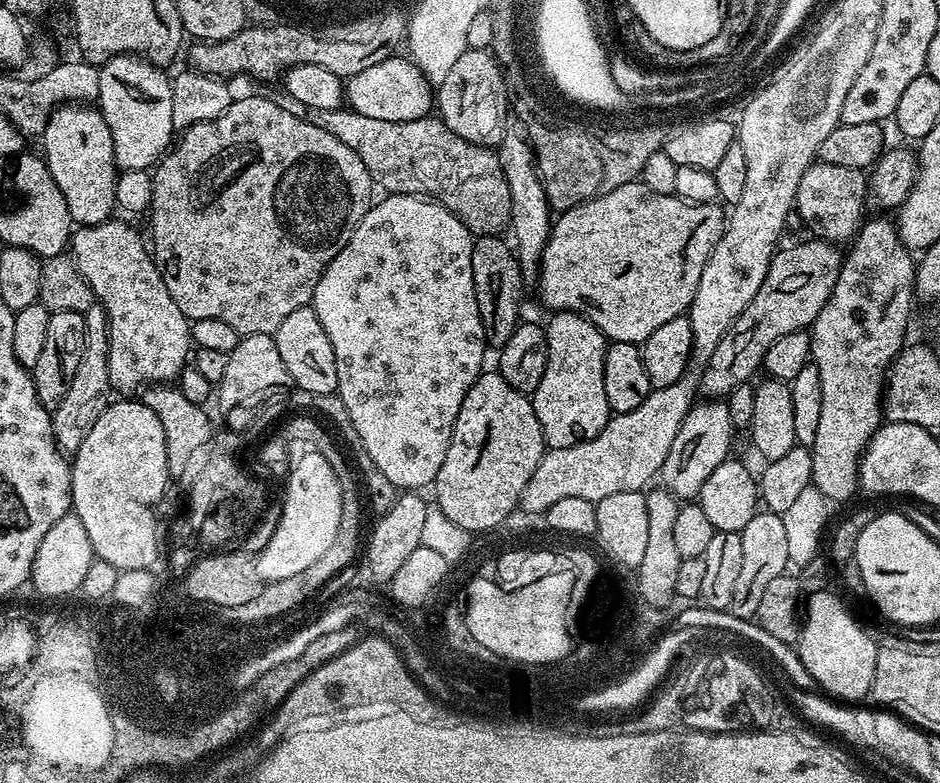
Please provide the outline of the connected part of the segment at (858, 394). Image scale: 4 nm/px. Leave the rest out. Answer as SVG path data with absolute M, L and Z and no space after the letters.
M880 214L861 223L860 231L851 241L852 249L843 257L838 282L834 282L834 290L830 298L826 298L826 306L822 306L818 318L810 326L810 360L818 370L822 386L822 415L818 417L818 434L814 434L814 442L810 446L812 484L822 490L830 502L848 500L858 492L860 457L882 423L882 397L888 369L906 344L904 331L908 328L908 310L914 301L917 261L900 241L895 223L886 217Z

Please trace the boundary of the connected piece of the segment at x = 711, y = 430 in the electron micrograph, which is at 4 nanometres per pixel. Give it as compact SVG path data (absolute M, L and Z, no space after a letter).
M708 398L695 403L683 420L666 460L660 467L661 485L682 502L695 499L699 495L703 482L710 478L715 467L729 459L732 435L734 435L734 429L730 422L727 401Z

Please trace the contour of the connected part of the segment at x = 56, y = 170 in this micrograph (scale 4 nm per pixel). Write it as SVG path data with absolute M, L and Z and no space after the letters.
M66 103L56 108L48 117L42 142L42 159L58 190L62 190L62 198L66 198L73 225L101 224L113 219L117 211L118 169L114 158L114 138L110 138L110 126L106 126L106 118L99 107L87 103Z

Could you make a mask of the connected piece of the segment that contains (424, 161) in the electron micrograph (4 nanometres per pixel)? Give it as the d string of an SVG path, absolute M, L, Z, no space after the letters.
M244 73L227 77L226 84L232 101L256 95L266 96L268 100L294 117L304 118L311 125L319 126L327 133L333 134L340 142L354 149L362 158L373 185L379 189L381 187L383 193L423 196L436 200L439 204L446 206L476 236L499 235L502 229L505 231L511 223L512 207L510 206L509 184L502 172L499 155L491 147L466 142L465 139L458 138L439 117L427 115L422 119L414 119L410 122L387 122L360 115L349 108L339 108L334 111L307 108L303 102L294 97L294 94L290 94L283 87L278 86L276 90L265 89L267 88L265 85L258 83L252 76Z

